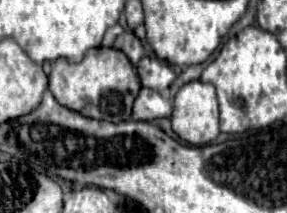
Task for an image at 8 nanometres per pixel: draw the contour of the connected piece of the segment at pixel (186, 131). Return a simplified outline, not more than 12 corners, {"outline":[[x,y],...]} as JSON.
{"outline":[[212,85],[176,93],[172,129],[190,145],[218,137]]}

